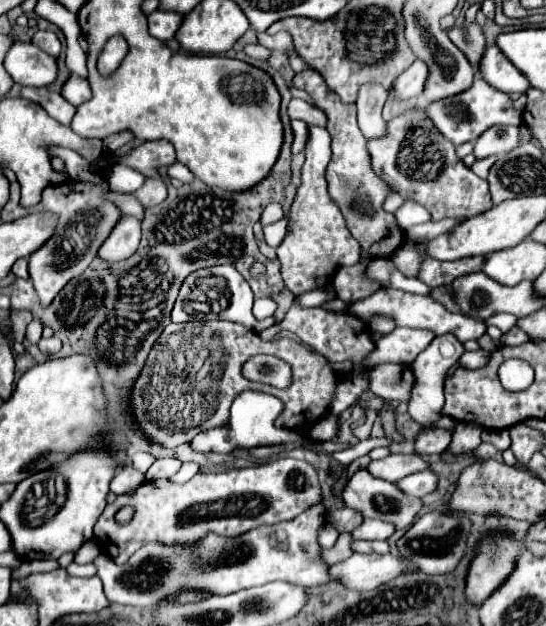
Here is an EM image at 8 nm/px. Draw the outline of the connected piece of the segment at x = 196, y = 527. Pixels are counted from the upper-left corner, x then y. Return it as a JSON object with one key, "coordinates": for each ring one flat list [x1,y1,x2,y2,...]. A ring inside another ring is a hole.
{"coordinates":[[285,457,279,461,267,461,261,465,219,473,199,471,183,485,175,485,171,479,145,481,135,493,117,495,117,499,105,507,99,521,95,523,95,537,99,543,107,541,105,553,121,565,141,545,153,539,197,541,197,537,201,537,201,533,207,533,209,529,213,529,215,533,237,535,259,525,291,521,317,501,321,501,321,489,313,465,307,461],[123,505,133,505,137,509,129,525,117,525,113,519,113,515]]}

